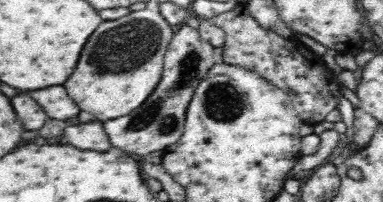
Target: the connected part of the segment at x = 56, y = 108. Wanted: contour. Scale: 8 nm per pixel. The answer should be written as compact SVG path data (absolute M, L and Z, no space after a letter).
M54 86L54 88L46 88L46 90L38 90L38 92L28 92L50 118L56 120L66 120L66 118L74 118L78 116L78 106L70 100L70 96L66 94L64 86Z

